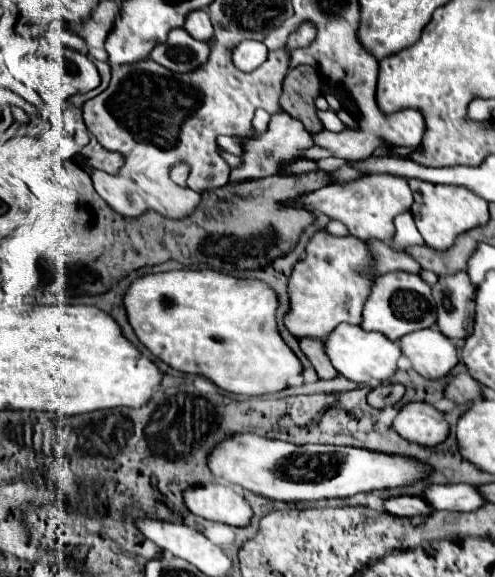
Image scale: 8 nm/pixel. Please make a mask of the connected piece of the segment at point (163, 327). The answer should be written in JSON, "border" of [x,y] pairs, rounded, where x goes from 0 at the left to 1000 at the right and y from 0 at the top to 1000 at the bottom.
{"border":[[[362,468],[297,475],[265,489],[248,534],[277,589],[325,627],[374,648],[398,648],[446,676],[487,686],[552,683],[580,672],[580,659],[608,648],[608,627],[560,575],[560,513],[527,485],[491,485],[438,468]]]}

